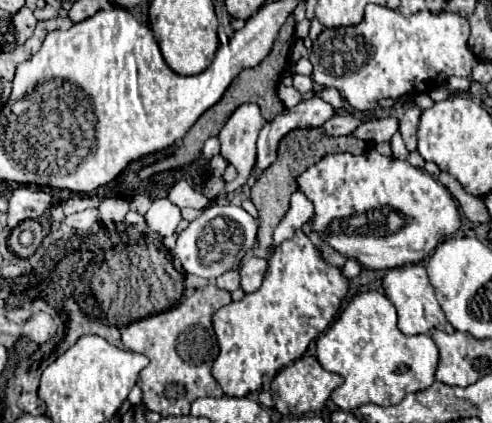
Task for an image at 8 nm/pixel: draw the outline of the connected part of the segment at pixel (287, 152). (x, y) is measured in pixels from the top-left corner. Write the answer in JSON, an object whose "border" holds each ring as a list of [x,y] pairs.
{"border":[[[306,128],[306,130],[294,130],[286,136],[286,146],[284,146],[284,138],[280,142],[278,148],[278,158],[272,166],[268,166],[256,180],[254,188],[250,190],[250,200],[254,202],[254,206],[258,208],[258,244],[260,248],[268,248],[272,244],[272,234],[274,228],[278,226],[278,222],[284,218],[284,214],[288,212],[288,204],[290,204],[290,194],[298,188],[296,178],[306,172],[310,166],[314,166],[318,160],[322,160],[326,154],[338,154],[338,152],[348,152],[352,156],[358,156],[362,152],[366,152],[368,144],[346,136],[346,138],[330,138],[324,136],[320,128]]]}

